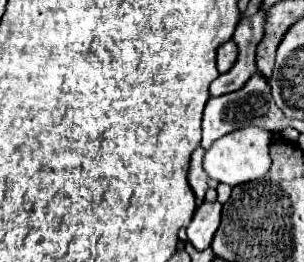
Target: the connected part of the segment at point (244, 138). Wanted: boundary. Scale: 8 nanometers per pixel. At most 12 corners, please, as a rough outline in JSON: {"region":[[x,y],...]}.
{"region":[[234,130],[204,154],[210,178],[228,186],[270,170],[272,132]]}

